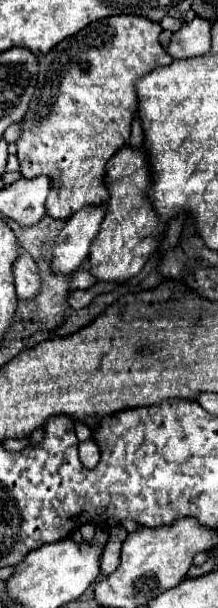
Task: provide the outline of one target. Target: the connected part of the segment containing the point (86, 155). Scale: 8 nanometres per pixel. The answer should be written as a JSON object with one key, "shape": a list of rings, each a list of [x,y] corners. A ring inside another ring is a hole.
{"shape":[[[109,16],[85,26],[75,36],[65,38],[45,56],[39,56],[37,88],[31,102],[37,110],[27,110],[21,120],[21,134],[17,138],[17,158],[23,178],[49,176],[53,196],[47,198],[47,216],[53,220],[67,220],[85,206],[101,206],[105,202],[105,188],[101,188],[101,172],[105,164],[125,146],[135,116],[135,80],[153,68],[167,66],[173,58],[159,44],[161,26],[143,16]]]}

